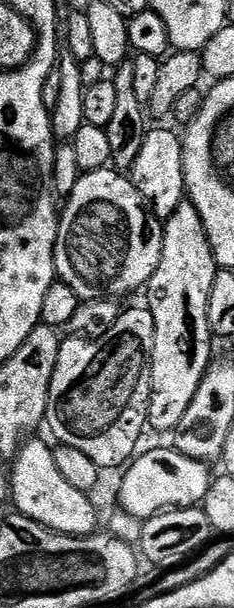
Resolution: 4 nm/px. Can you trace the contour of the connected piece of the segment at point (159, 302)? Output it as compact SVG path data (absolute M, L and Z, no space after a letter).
M185 199L163 222L163 250L161 263L157 263L157 271L153 271L151 280L145 286L147 293L146 308L150 309L155 324L155 342L151 352L151 398L147 408L147 423L159 433L178 430L185 411L193 403L193 395L197 395L197 387L201 387L203 376L207 374L213 360L211 341L213 334L209 327L209 291L213 287L213 279L217 272L217 253L213 248L212 238L207 236L207 228L203 225L197 207L190 199Z

